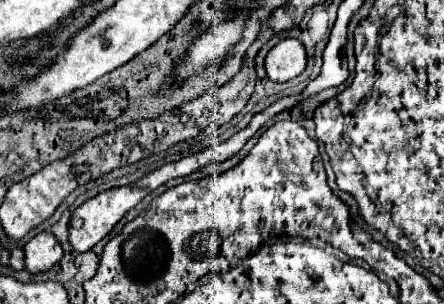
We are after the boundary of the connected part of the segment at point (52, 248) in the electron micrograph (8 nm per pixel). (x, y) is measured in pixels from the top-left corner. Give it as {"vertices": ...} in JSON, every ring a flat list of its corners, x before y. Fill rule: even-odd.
{"vertices":[[51,232,37,234,23,246,23,250,25,250,25,270,29,274,47,272,63,258,63,248]]}

